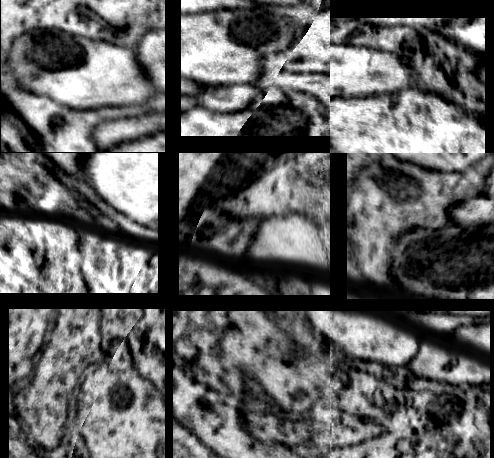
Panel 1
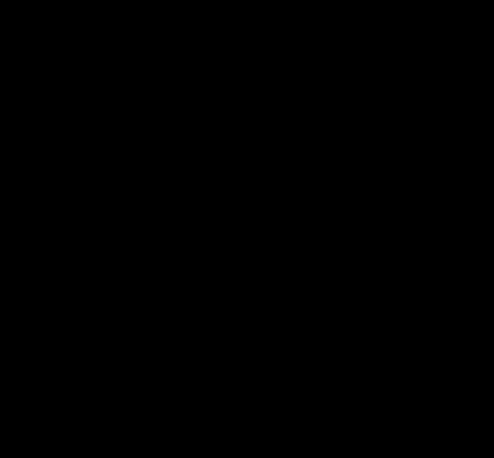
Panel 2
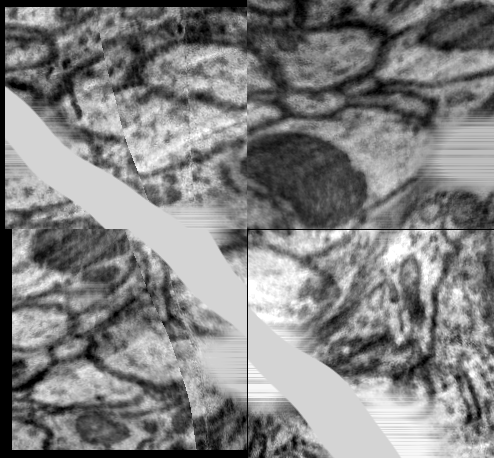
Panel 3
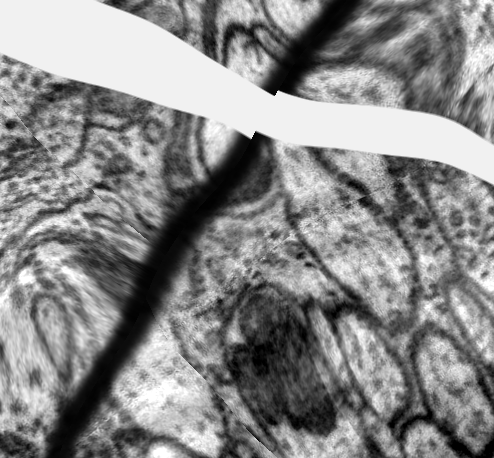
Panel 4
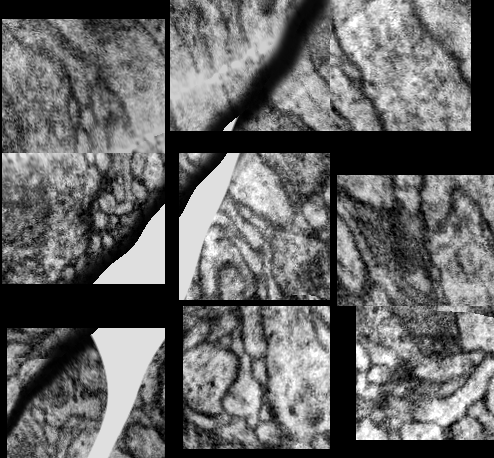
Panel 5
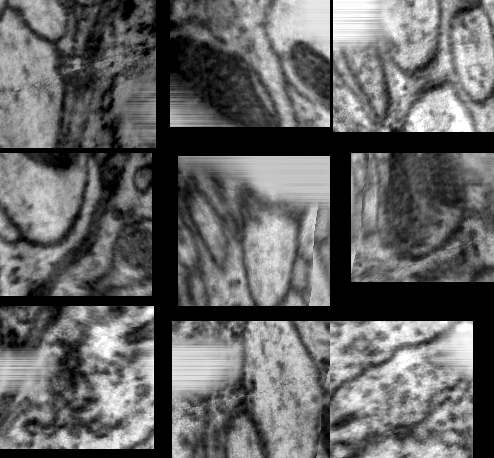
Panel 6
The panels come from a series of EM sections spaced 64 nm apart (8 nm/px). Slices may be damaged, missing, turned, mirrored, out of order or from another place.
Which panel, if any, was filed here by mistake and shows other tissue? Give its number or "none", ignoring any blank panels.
5

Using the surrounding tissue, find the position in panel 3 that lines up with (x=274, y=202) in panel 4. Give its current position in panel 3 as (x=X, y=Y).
(x=242, y=159)

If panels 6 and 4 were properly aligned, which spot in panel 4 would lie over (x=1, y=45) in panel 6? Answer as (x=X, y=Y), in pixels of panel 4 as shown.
(x=198, y=411)

